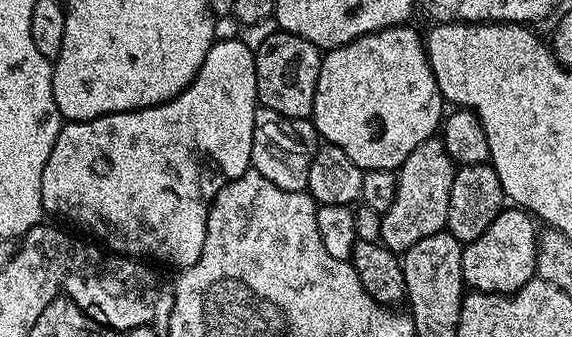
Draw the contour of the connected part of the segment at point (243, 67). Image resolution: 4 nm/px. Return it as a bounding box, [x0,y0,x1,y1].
[40,39,258,271]

